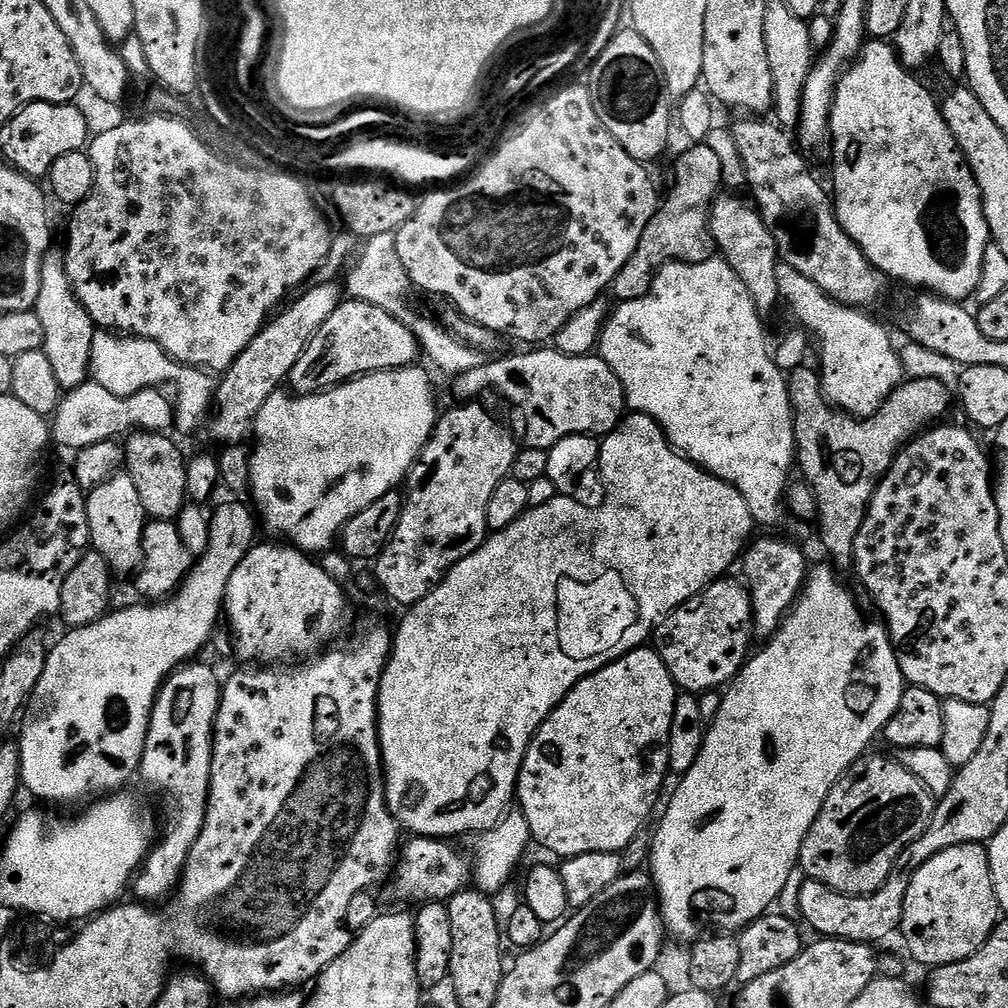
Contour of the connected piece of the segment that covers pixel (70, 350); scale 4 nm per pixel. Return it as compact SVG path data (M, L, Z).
M50 250L44 255L42 286L34 311L38 314L42 331L46 334L42 351L50 358L54 376L58 378L61 389L71 390L89 383L92 370L90 350L98 329L82 302L76 297L76 289L73 288L64 265L64 252L56 251Z

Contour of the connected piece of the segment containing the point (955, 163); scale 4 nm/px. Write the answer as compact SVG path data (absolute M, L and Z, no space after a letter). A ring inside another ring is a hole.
M869 39L860 49L859 57L852 61L840 74L836 84L836 95L832 97L832 116L828 120L830 129L830 145L832 144L832 184L830 192L836 205L836 217L850 234L850 238L866 254L866 258L885 277L901 280L904 284L913 284L928 294L944 297L945 300L964 302L975 293L982 278L982 254L986 254L986 246L990 243L988 223L984 217L982 198L978 190L978 182L954 138L950 134L950 126L946 126L944 115L940 112L938 100L932 97L932 92L919 80L919 75L913 74L904 67L896 56L896 49L888 40Z

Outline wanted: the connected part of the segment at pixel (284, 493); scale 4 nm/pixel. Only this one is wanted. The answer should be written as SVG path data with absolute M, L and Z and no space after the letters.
M420 366L370 372L312 396L295 396L284 390L275 392L266 398L266 406L258 410L254 425L256 449L253 447L250 452L252 496L263 527L265 524L276 535L273 537L302 552L326 551L337 543L354 514L405 483L420 451L436 429L437 419L432 384Z

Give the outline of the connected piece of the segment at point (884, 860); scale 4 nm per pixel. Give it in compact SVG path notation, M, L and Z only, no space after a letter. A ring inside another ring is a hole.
M865 754L861 756L860 759L853 764L852 769L836 783L834 790L830 790L830 794L826 798L826 802L822 806L818 818L814 818L814 826L810 826L810 830L802 842L802 850L800 851L798 867L805 872L807 879L813 880L814 882L822 882L822 886L830 886L832 892L846 894L847 896L873 896L876 891L882 887L886 882L886 878L890 878L890 874L895 870L902 850L906 850L906 846L910 846L910 842L922 838L922 834L926 834L926 830L934 818L934 810L938 803L937 797L932 796L926 790L926 786L922 786L922 782L918 782L918 778L914 778L914 774L910 774L910 770L906 770L906 766L902 766L899 759L892 757L891 760L888 756L872 755L873 754Z

